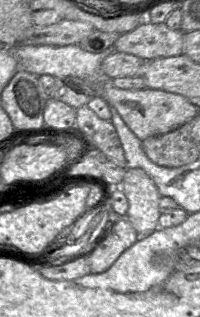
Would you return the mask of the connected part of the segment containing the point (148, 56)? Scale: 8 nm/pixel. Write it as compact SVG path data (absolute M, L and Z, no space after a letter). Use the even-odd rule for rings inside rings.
M145 20L131 32L121 34L114 43L114 50L135 55L145 61L167 58L183 54L184 32L171 30L165 23L153 24Z

